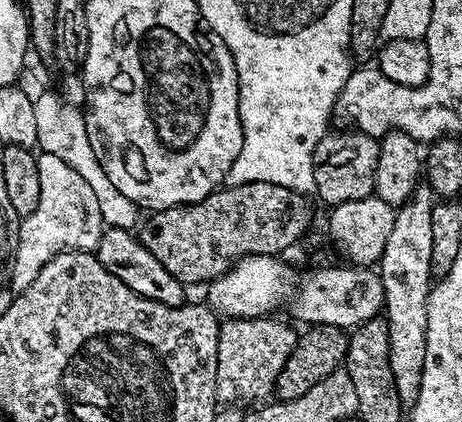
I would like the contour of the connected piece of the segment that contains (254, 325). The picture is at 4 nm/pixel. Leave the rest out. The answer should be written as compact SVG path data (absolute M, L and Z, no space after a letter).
M225 318L221 322L218 333L218 373L216 374L216 398L221 404L256 405L267 400L275 392L278 377L290 353L294 353L298 338L298 331L291 327L293 326L291 322L283 323L276 318Z

